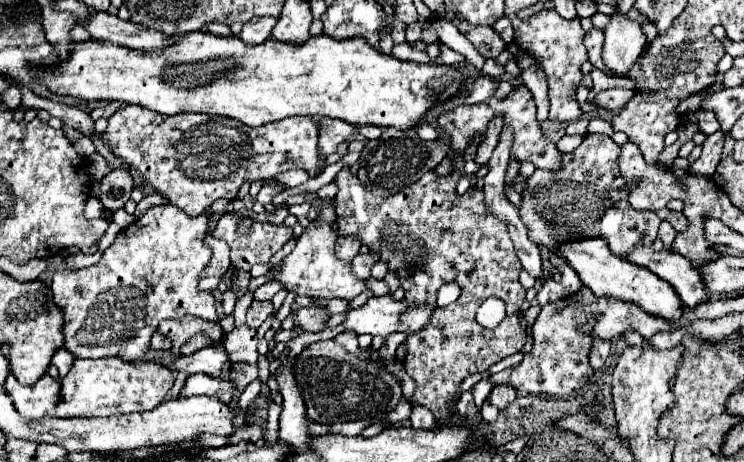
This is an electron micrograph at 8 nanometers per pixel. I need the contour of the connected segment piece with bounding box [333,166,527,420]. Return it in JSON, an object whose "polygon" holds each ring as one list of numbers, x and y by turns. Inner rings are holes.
{"polygon":[[343,166,341,172,338,172,333,180,337,184,335,212,337,212,339,234,343,236,357,234,363,240,363,244,371,248,371,252,379,252,381,260,389,264,389,270,395,270,399,274,401,286,407,292,405,300,409,304,425,304,425,302,435,304,437,290,445,282,457,282,461,286,461,296,445,308,437,306,431,316,431,322,421,332,411,334,405,342,405,346,409,348,409,354,403,366,407,374,417,382,417,390,411,398,411,404,421,404,429,408,435,418,443,418,443,420,451,418,457,412,459,386,467,376,475,372,485,372,491,364,499,362,501,358,519,352,527,340,525,328,519,324,519,310,525,302,525,288,519,282,521,264,519,264,519,258,515,256,515,248,507,234,507,226,501,220,495,220,491,212,487,212,485,194,483,190,477,188,475,180,471,182,471,188,463,196,455,192,459,176,461,174,457,168,453,168,449,176,435,176,435,172,427,172,423,174,421,180,403,188,403,192,397,192,391,196,368,194,365,185,355,174,349,172,349,166],[489,296,501,298,507,304,507,316,493,330,483,328,475,320,477,308]]}

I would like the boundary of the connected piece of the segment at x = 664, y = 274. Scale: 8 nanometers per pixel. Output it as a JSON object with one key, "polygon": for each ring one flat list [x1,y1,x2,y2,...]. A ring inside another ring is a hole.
{"polygon":[[647,246,647,248,633,248,627,254,627,260,645,266,659,278,667,280,675,288,683,304,695,308,697,304,707,300,707,292,699,272,689,264,685,256,679,256,665,248,657,252,651,246]]}

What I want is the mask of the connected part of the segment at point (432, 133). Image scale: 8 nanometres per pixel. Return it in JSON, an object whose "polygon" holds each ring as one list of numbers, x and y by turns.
{"polygon":[[421,122,419,126,416,126,414,128,415,132,417,132,417,135,421,140,437,140,441,137,441,133,435,130,435,128,431,125,429,125,426,122]]}

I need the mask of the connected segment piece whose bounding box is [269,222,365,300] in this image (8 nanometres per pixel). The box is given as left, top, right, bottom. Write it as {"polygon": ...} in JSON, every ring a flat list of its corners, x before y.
{"polygon":[[309,222,309,226,305,226,301,238,297,240,293,252,285,258,281,270,275,274,271,272,269,278,279,280,287,286,287,290,297,292,297,294,305,294,305,296,313,296,313,298,355,298,361,294,361,290,365,288,365,282,361,278,357,278,351,270,351,262,343,262,335,256,335,240,337,240,337,232,333,230,335,222]]}

